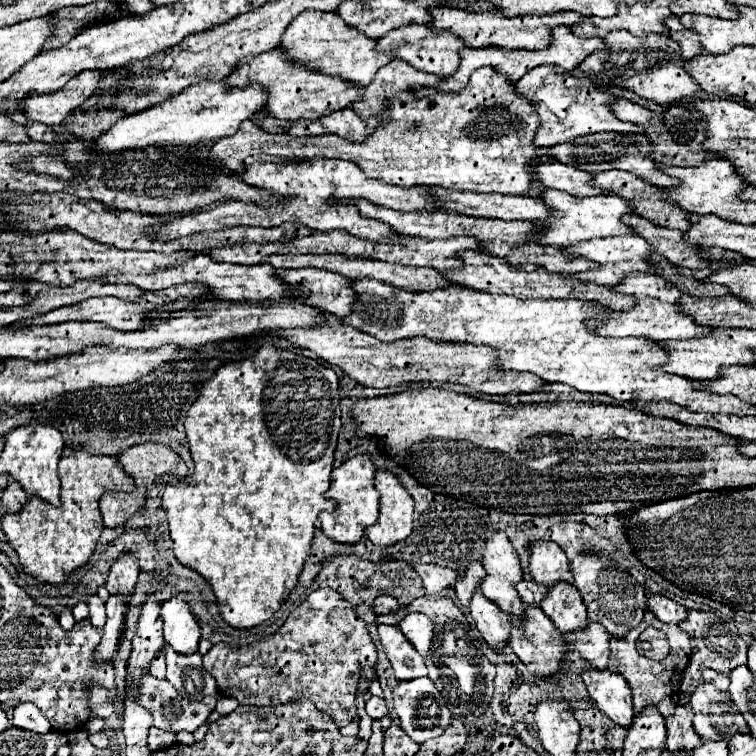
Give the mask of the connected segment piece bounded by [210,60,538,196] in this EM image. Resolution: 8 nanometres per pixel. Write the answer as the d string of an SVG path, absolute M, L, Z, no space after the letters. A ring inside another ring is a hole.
M392 60L378 70L372 84L364 88L374 92L364 92L352 108L364 120L374 112L390 112L392 120L362 144L350 144L340 136L294 138L290 134L268 134L260 126L252 124L252 120L244 120L238 132L230 138L218 140L210 154L230 172L244 170L244 160L248 156L270 154L280 156L282 160L348 160L358 164L368 178L402 188L442 186L452 190L514 196L530 190L534 162L538 158L538 148L532 144L538 116L534 116L534 108L530 108L522 96L514 96L514 86L506 76L498 76L494 68L480 68L472 74L470 84L462 92L434 92L434 96L422 100L414 98L414 92L410 92L414 84L434 86L438 84L438 76L422 74L402 60ZM388 102L392 102L392 108L384 106Z

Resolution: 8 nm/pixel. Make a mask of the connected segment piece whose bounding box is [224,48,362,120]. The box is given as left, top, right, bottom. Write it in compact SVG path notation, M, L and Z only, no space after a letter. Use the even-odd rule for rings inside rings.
M274 48L258 56L242 58L234 66L234 72L226 76L224 82L230 84L232 88L246 88L246 84L258 82L268 92L268 98L262 110L282 120L316 120L318 116L326 116L338 108L350 106L356 98L362 96L362 86L354 82L346 82L336 76L326 76L320 72L304 70L300 64L286 60L280 48Z

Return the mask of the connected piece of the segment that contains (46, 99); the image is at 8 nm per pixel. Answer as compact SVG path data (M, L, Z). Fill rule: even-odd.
M86 70L68 80L68 84L60 88L60 92L54 92L54 96L30 96L30 100L26 100L26 118L48 126L60 124L62 116L68 116L96 92L98 82L106 72L108 70Z

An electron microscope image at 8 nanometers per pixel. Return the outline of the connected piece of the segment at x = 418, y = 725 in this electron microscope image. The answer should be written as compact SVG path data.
M430 678L400 682L394 688L394 710L402 722L402 730L418 744L444 734L444 730L450 726L450 720L452 720L452 714L446 706L444 698L440 696L440 692L436 690L436 686Z

